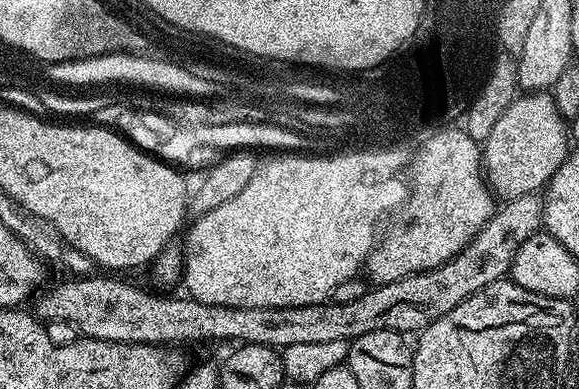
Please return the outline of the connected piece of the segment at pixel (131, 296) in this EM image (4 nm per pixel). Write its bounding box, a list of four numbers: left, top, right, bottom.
[34,194,544,351]

